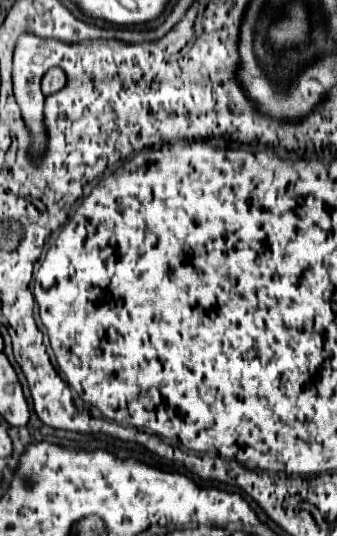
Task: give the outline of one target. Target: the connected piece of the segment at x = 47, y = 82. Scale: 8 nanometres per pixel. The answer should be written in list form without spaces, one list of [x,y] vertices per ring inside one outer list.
[[[51,68],[51,70],[43,76],[41,88],[43,88],[43,94],[49,96],[49,94],[55,94],[57,90],[61,90],[65,84],[67,84],[67,74],[65,74],[65,70],[61,70],[61,68]]]

